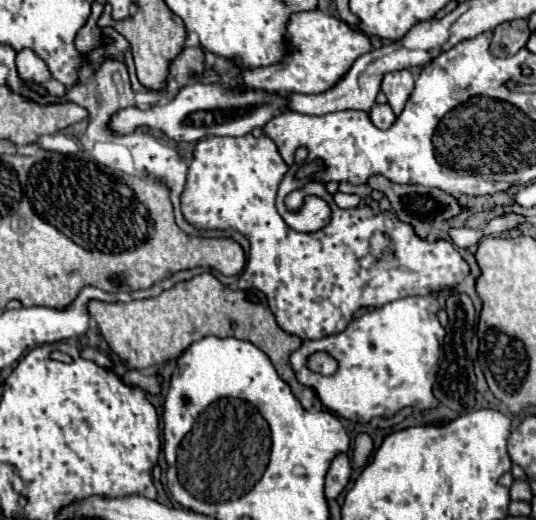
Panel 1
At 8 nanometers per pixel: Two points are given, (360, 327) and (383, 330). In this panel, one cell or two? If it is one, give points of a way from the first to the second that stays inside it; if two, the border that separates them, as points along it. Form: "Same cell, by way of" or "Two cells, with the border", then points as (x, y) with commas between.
Same cell, by way of (367, 322)

